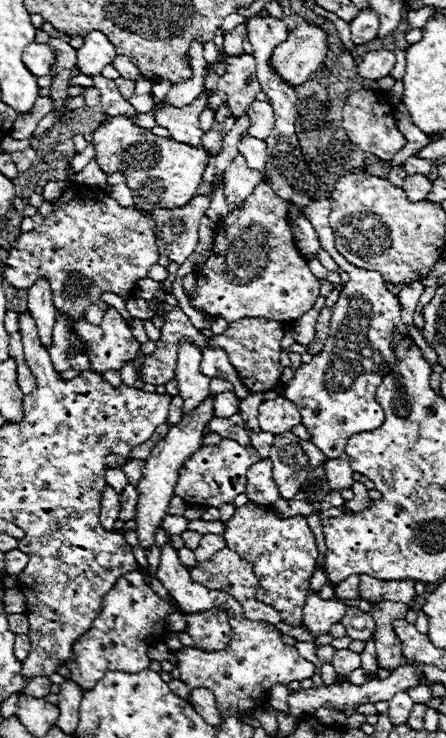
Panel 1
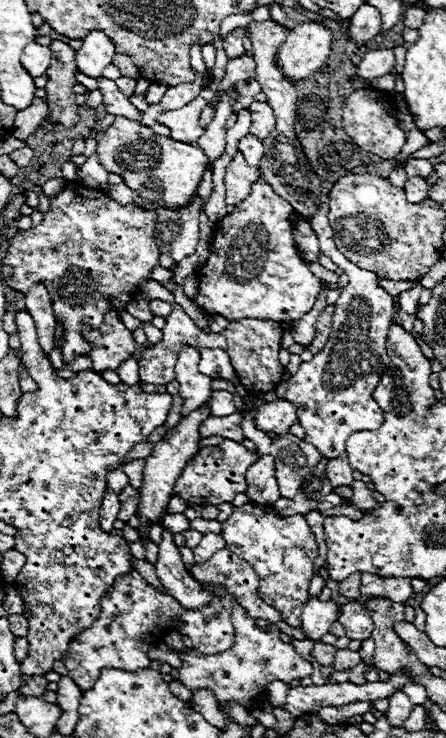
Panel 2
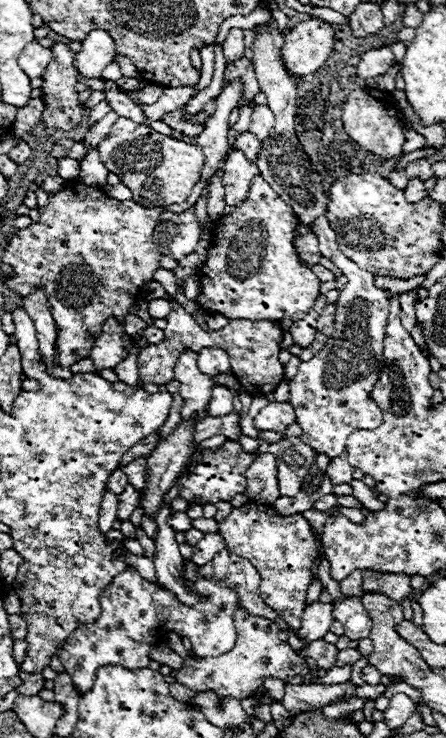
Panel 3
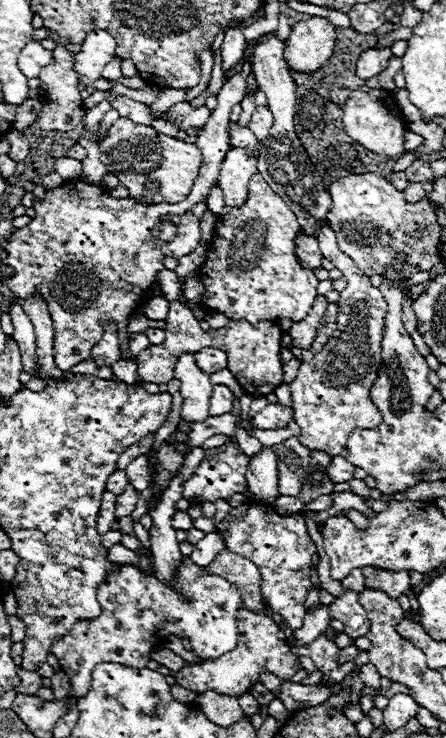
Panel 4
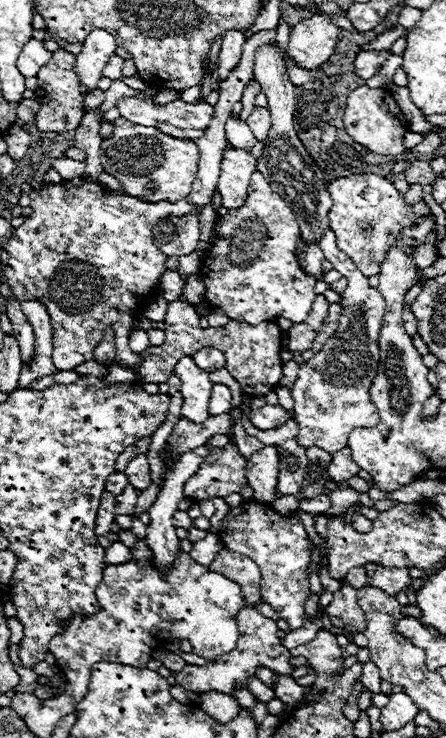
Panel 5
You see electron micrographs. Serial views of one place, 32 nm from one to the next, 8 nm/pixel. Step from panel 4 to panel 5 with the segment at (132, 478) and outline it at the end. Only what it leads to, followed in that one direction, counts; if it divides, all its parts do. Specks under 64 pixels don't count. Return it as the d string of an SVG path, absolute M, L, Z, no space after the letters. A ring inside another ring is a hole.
M140 454L136 456L128 468L124 470L126 476L128 476L128 482L136 488L136 490L144 490L150 486L150 468L148 468L148 460L146 460L146 454Z

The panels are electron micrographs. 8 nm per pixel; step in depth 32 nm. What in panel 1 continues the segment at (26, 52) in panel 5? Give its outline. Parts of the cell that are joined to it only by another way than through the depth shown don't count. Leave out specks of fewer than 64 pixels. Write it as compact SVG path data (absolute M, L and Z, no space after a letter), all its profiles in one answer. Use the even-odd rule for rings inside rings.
M32 42L22 54L24 64L34 76L50 76L52 74L52 60L56 60L54 52L48 48L48 44Z

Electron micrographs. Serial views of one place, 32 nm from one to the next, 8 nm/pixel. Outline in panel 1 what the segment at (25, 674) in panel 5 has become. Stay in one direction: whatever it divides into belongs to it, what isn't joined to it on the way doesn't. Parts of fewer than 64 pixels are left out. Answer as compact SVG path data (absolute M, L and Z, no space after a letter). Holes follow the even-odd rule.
M44 676L28 678L28 686L22 690L22 694L34 696L34 698L46 698L50 694L50 686L52 686L52 682Z

